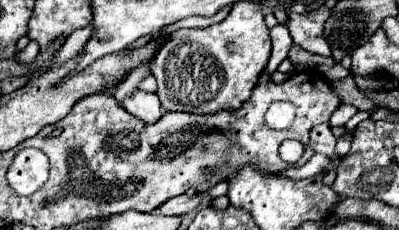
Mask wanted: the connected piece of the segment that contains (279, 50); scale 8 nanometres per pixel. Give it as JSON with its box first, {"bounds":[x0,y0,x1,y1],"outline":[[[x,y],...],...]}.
{"bounds":[265,25,293,75],"outline":[[[277,25],[271,29],[271,43],[273,43],[273,51],[271,51],[271,57],[269,57],[269,63],[265,67],[265,75],[271,75],[273,71],[277,71],[277,67],[281,65],[281,61],[287,57],[293,41],[291,41],[291,35],[287,31],[287,27],[283,25]]]}

